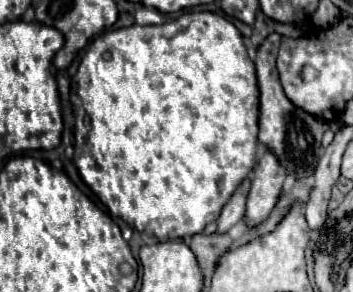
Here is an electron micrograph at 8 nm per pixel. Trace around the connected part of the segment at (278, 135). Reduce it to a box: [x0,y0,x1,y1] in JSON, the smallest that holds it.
[256,33,328,177]

